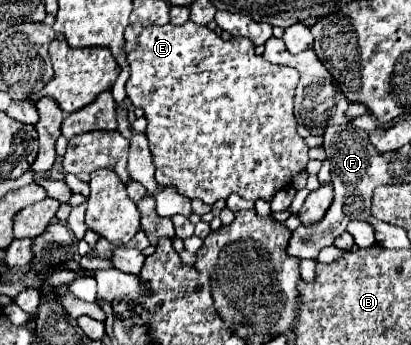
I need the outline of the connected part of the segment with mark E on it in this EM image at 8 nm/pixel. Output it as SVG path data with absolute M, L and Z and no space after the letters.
M186 21L180 27L172 25L172 23L168 23L168 25L152 25L152 27L146 27L146 31L142 31L142 35L138 39L138 47L128 53L128 63L130 63L130 79L126 83L126 93L132 99L134 107L142 107L144 109L144 115L148 119L146 137L148 137L148 143L150 143L152 161L154 161L154 167L156 167L156 181L158 181L160 187L174 185L188 199L202 199L208 205L212 205L216 199L226 199L230 193L236 193L236 195L240 195L246 201L256 201L260 197L270 201L278 189L288 187L292 177L306 169L308 145L296 133L296 125L298 123L296 123L294 111L292 111L294 89L298 85L298 71L294 71L292 67L266 63L260 55L254 53L254 45L248 39L232 37L230 41L224 41L220 35L216 35L206 25L196 25L192 21Z

